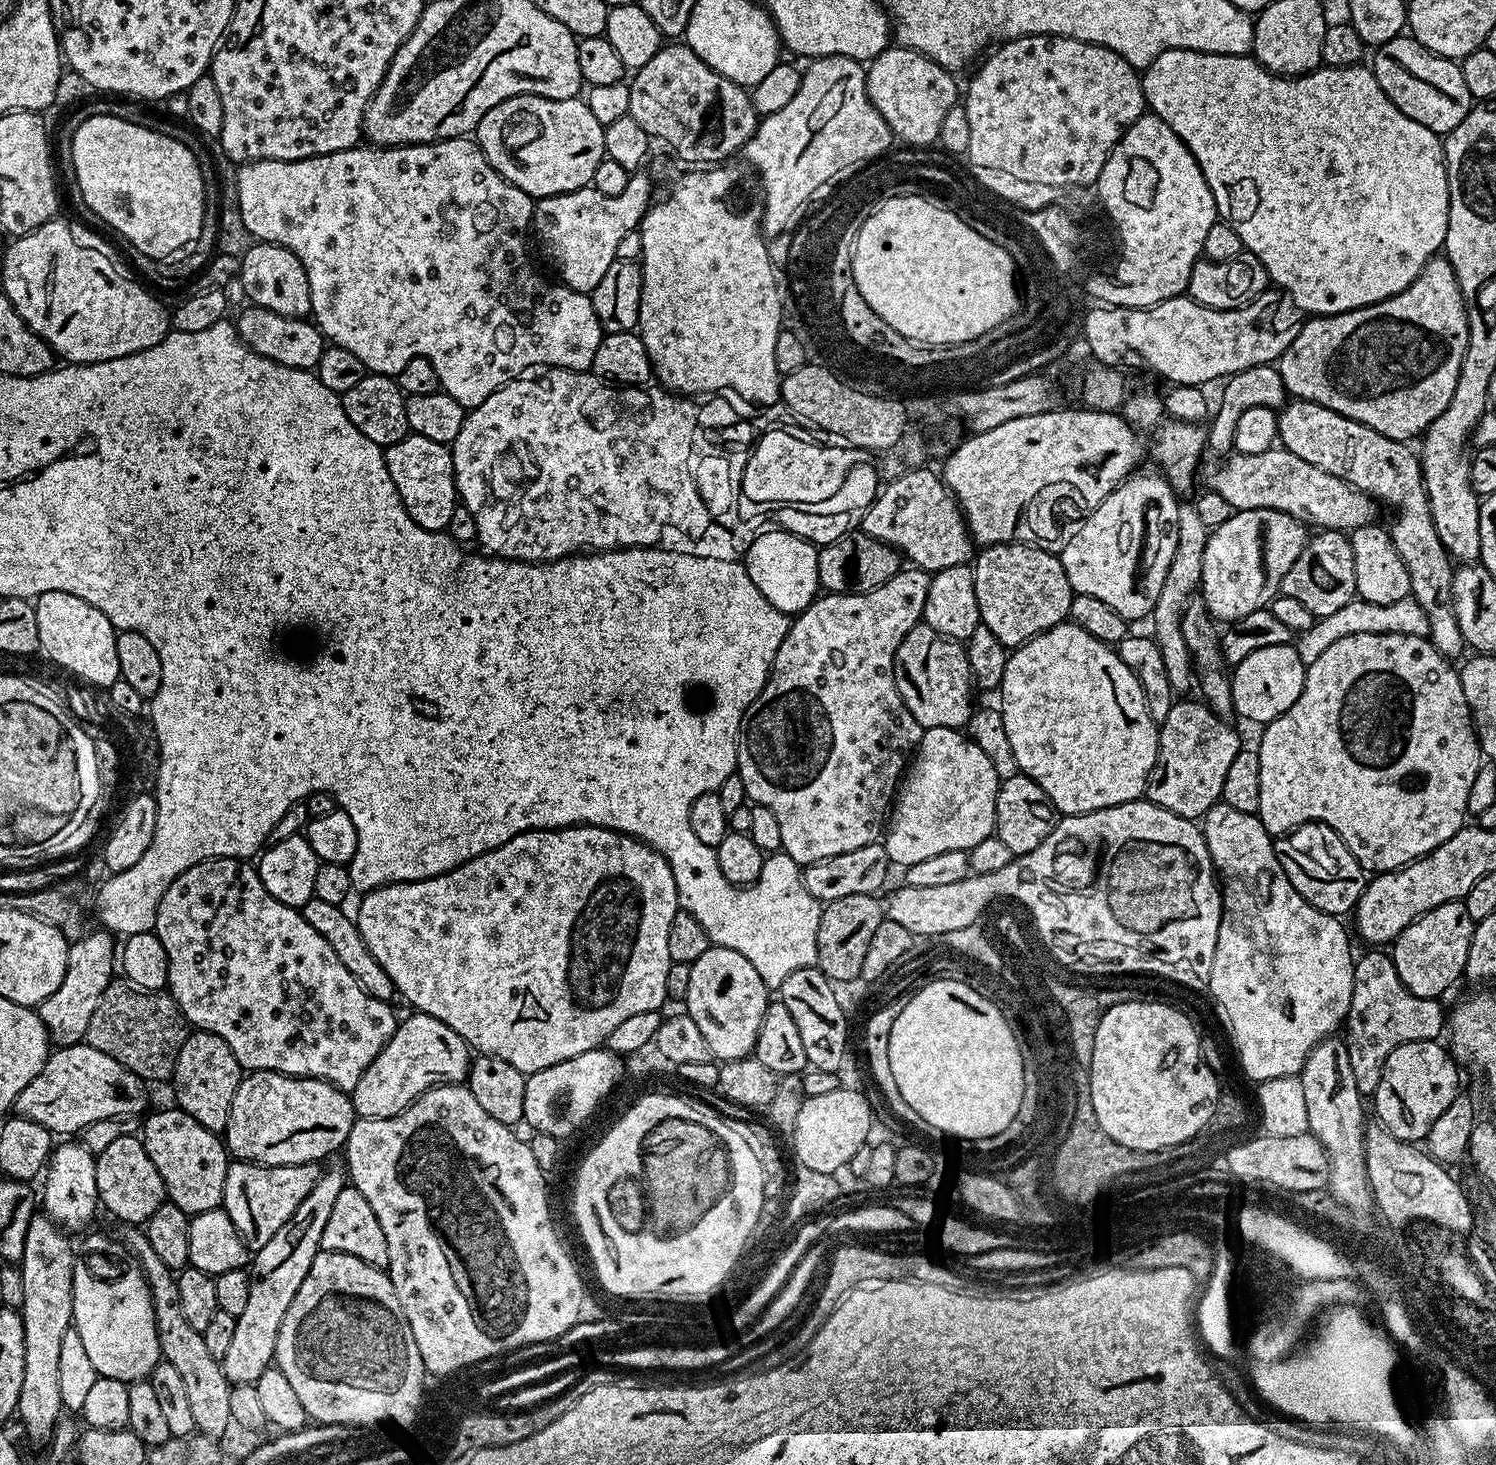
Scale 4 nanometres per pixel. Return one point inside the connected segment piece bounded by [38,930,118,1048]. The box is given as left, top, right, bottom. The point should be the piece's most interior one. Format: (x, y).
(66, 1014)

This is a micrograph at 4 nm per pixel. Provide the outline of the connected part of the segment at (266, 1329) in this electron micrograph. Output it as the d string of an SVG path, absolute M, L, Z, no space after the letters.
M340 1163L326 1168L310 1194L283 1224L282 1230L278 1230L278 1234L274 1234L266 1246L255 1249L250 1260L250 1298L246 1302L246 1310L235 1316L234 1339L222 1361L229 1384L255 1384L267 1368L273 1367L282 1318L286 1318L286 1310L290 1310L294 1294L298 1294L306 1274L310 1274L310 1266L314 1266L314 1258L322 1251L322 1230L330 1218L335 1199L345 1187L345 1167Z

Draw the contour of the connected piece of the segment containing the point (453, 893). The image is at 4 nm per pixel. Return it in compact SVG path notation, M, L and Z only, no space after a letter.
M577 824L574 828L553 828L551 830L523 832L514 838L510 838L510 842L506 842L502 846L498 846L494 850L490 850L486 854L482 854L478 858L474 858L470 862L466 862L446 874L438 874L434 878L414 880L406 884L383 884L382 887L375 888L372 892L363 893L359 899L360 905L357 906L356 912L354 911L355 924L362 936L362 940L366 944L366 949L370 950L370 954L377 959L378 965L382 966L382 970L389 975L395 991L400 996L401 994L404 995L413 1004L411 1007L415 1011L425 1012L427 1016L438 1018L446 1026L450 1026L450 1030L457 1032L466 1041L469 1049L486 1056L493 1056L502 1062L510 1062L510 1066L514 1066L514 1070L525 1074L531 1074L538 1070L546 1070L546 1066L554 1066L566 1058L574 1058L586 1050L601 1047L607 1041L610 1030L614 1030L614 1026L618 1026L625 1018L630 1018L634 1014L655 1012L663 1009L663 1004L666 1004L668 1000L666 974L670 974L670 966L672 965L669 945L670 922L674 922L674 914L681 911L678 886L674 880L674 874L670 870L666 858L662 858L662 854L653 850L649 844L644 844L642 841L634 839L633 836L627 836L609 828L599 828L598 826L590 826L589 824Z

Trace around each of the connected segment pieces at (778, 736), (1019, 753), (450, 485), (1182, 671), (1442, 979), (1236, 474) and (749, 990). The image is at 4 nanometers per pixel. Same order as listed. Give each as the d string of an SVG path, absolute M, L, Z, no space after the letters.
M908 566L897 576L890 578L890 582L869 592L848 592L845 596L824 594L813 600L807 610L799 613L789 623L786 638L782 638L782 646L778 646L778 654L774 654L766 686L746 710L744 721L740 723L740 735L736 737L736 772L746 786L749 801L753 805L766 806L766 810L774 810L774 818L778 818L778 827L782 829L782 850L798 865L807 866L819 860L834 858L838 854L846 854L846 850L858 850L858 846L870 846L877 843L885 831L896 789L924 737L924 729L916 721L914 714L910 714L898 694L894 674L896 651L902 638L906 638L906 634L910 634L910 630L921 623L931 581L932 576L929 573L915 566Z
M1071 622L1054 626L1050 630L1038 634L1033 640L1027 640L1022 647L1011 649L1006 662L1006 674L1002 674L998 695L1000 695L998 707L1002 714L1002 722L1006 722L1006 735L1010 737L1010 750L1014 750L1014 758L1018 762L1020 772L1030 777L1034 782L1038 782L1038 786L1042 786L1042 790L1048 795L1050 802L1061 817L1081 816L1087 812L1097 812L1103 808L1125 804L1131 800L1139 800L1145 795L1148 787L1148 775L1158 758L1160 734L1158 725L1148 712L1148 704L1144 701L1144 691L1138 678L1130 670L1130 666L1126 666L1126 662L1122 662L1122 658L1117 654L1113 645L1098 642L1098 638L1086 634L1086 630L1082 630L1082 626Z
M409 434L403 436L397 444L387 445L384 448L384 457L386 470L390 470L390 478L394 478L394 486L398 486L398 494L410 518L414 518L414 522L418 522L422 530L445 531L458 507L451 447L433 442L430 438Z
M1181 503L1178 510L1178 546L1174 546L1174 558L1170 558L1170 570L1166 570L1166 582L1162 582L1162 594L1158 594L1158 602L1152 607L1151 635L1158 650L1162 650L1162 662L1166 666L1166 674L1170 678L1173 693L1188 694L1194 688L1194 671L1191 654L1182 638L1182 616L1187 600L1197 593L1202 578L1202 554L1206 554L1206 542L1209 529L1202 523L1195 503Z
M1451 900L1418 917L1391 945L1390 955L1402 980L1402 986L1418 998L1431 1000L1443 997L1443 992L1464 976L1466 958L1470 954L1470 938L1474 921L1466 914L1466 906Z
M1283 446L1270 447L1262 454L1236 452L1217 464L1220 465L1208 476L1207 487L1222 494L1233 510L1278 510L1305 525L1317 524L1315 527L1320 530L1351 530L1377 523L1377 501L1342 478L1310 466L1310 462L1298 458L1298 454L1290 454Z
M710 946L702 958L692 964L690 990L683 1003L686 1012L701 1030L711 1055L717 1061L743 1060L753 1055L762 1018L770 1003L770 989L764 980L738 954L738 950Z

